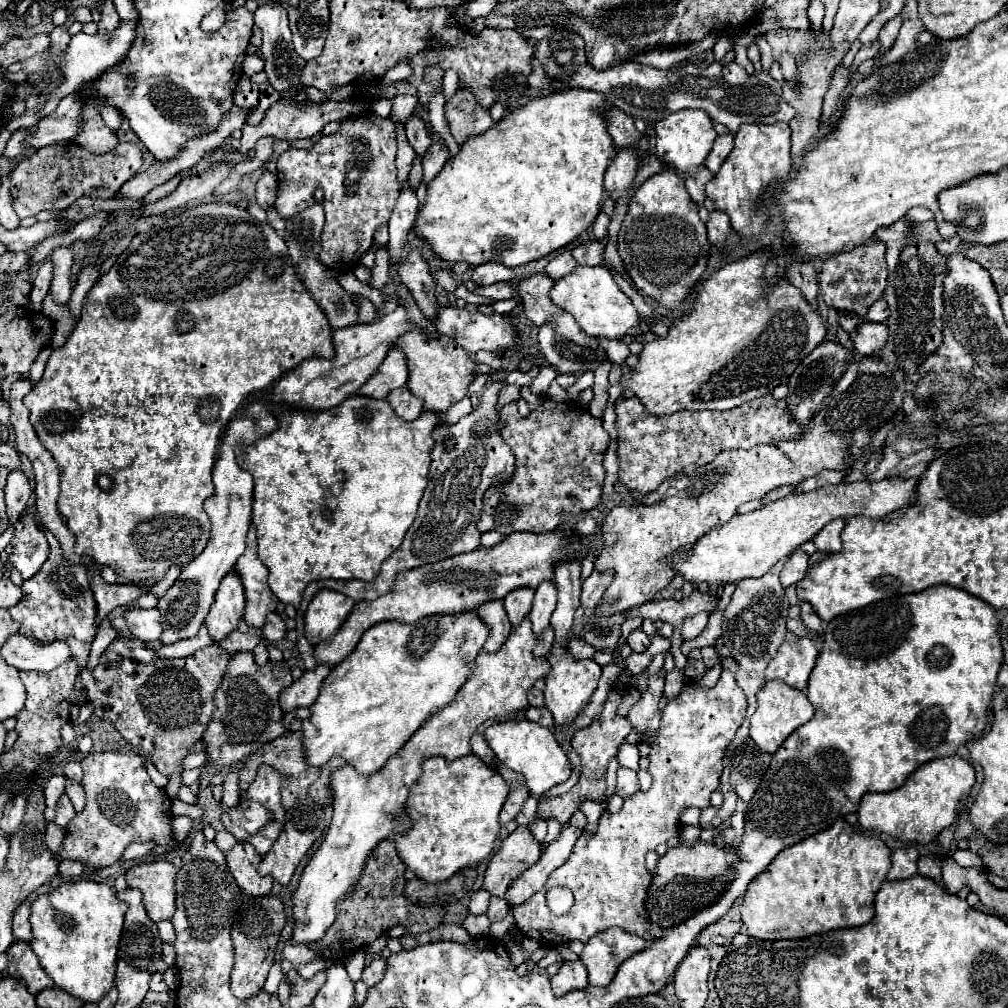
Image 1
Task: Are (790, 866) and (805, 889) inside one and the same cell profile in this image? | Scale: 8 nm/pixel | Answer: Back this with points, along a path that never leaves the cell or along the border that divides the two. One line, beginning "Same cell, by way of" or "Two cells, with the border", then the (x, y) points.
Same cell, by way of (799, 875), (810, 886)

